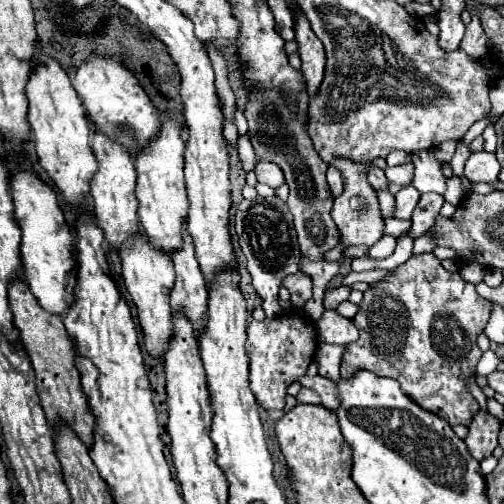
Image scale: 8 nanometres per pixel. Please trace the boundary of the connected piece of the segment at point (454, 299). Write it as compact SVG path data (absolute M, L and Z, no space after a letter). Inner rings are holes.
M432 253L414 255L404 265L400 265L392 277L380 283L372 283L372 287L364 293L360 311L354 317L354 323L360 327L360 339L348 345L340 373L342 377L350 377L356 369L368 369L376 375L398 379L402 391L420 407L436 413L452 427L454 425L468 427L474 415L480 411L480 407L472 393L468 391L466 383L476 373L476 363L482 357L482 351L476 345L476 337L484 331L490 313L492 303L480 297L476 287L472 283L466 283L458 271L446 271Z

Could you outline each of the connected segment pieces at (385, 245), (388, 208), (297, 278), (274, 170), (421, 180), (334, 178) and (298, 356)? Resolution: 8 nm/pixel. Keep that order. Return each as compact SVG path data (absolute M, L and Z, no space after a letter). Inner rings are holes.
M383 236L378 243L374 244L369 249L367 256L373 259L389 257L394 252L396 244L396 238L392 236Z
M388 189L378 191L378 201L380 201L380 205L382 205L382 215L384 215L386 219L394 217L396 201L394 201L394 195L390 195L390 191L388 191Z
M298 271L294 275L286 275L280 285L290 291L292 305L296 309L302 309L304 303L312 297L312 279L306 273L302 273L302 271Z
M258 161L256 167L254 167L254 171L256 171L258 181L270 185L272 189L276 189L276 187L280 187L284 183L282 169L278 165L274 165L272 161Z
M424 149L424 151L412 153L412 163L416 165L412 185L420 193L426 193L426 191L444 193L446 177L442 175L442 163L434 157L432 149Z
M328 167L328 173L326 173L326 177L328 177L328 187L330 187L330 193L332 193L334 197L338 197L338 195L342 193L342 177L340 177L338 169L334 169L334 167Z
M288 311L278 317L278 321L250 321L246 339L246 355L250 359L250 389L262 409L284 409L286 387L298 381L298 377L306 375L306 369L314 359L316 347L318 337L314 333L312 321L304 315L304 311Z

